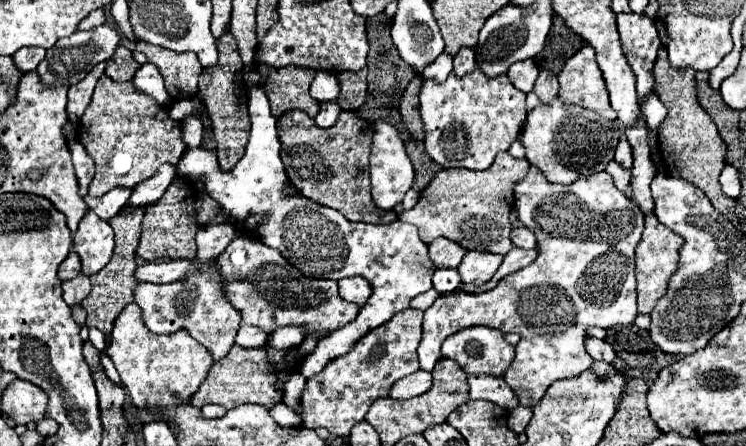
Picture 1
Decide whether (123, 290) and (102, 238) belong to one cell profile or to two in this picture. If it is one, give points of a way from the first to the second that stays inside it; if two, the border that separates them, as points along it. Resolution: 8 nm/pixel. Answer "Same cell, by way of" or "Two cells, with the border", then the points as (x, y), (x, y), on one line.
Two cells, with the border (90, 278), (91, 275), (101, 272), (101, 269), (109, 264), (114, 253), (114, 231), (108, 221)

